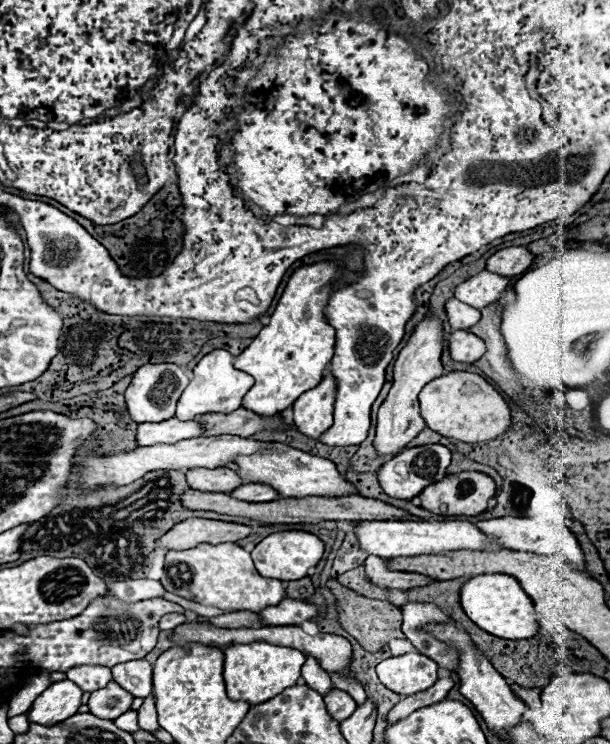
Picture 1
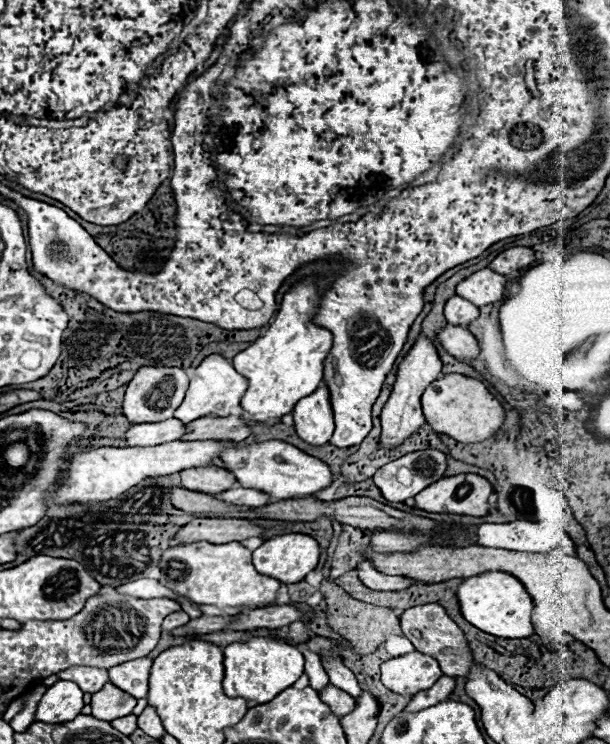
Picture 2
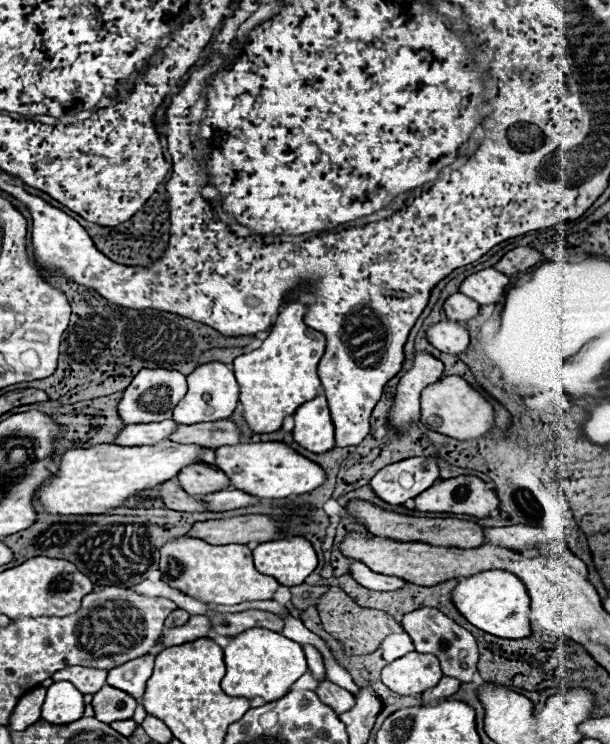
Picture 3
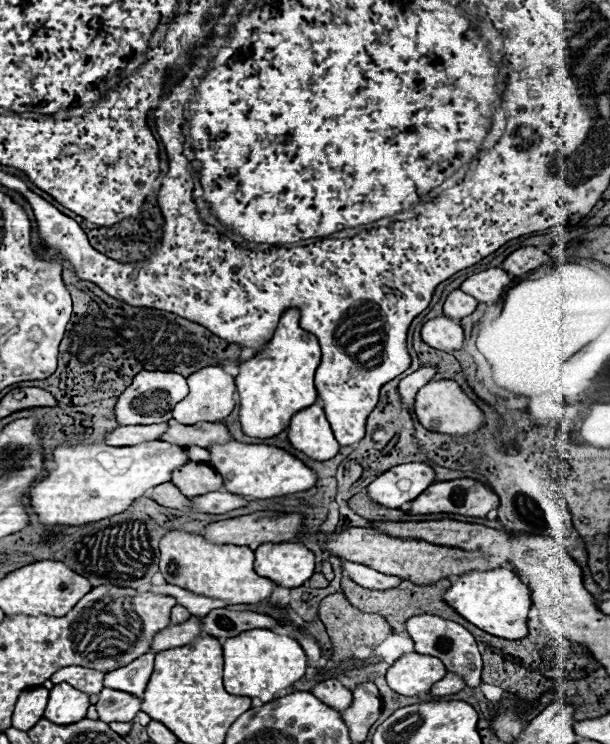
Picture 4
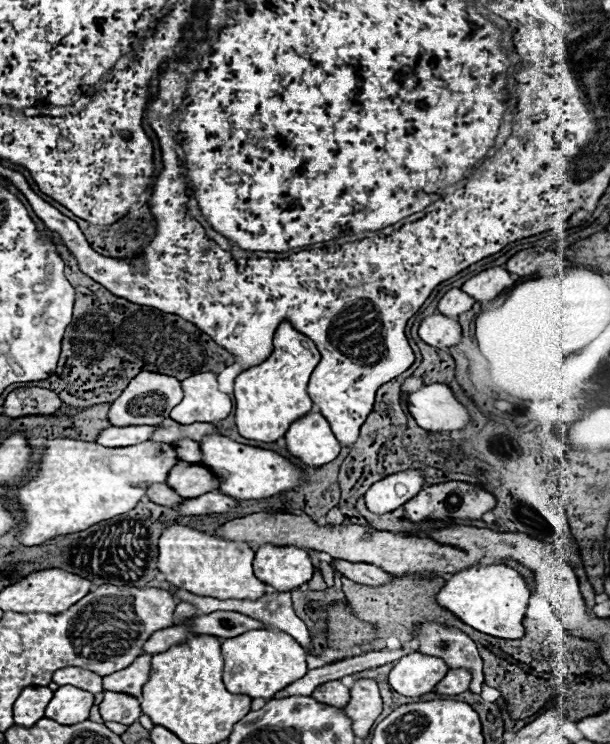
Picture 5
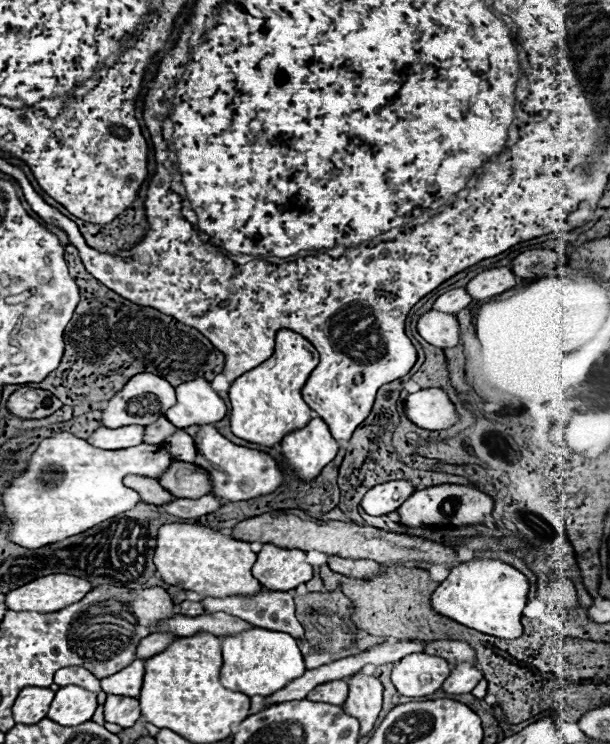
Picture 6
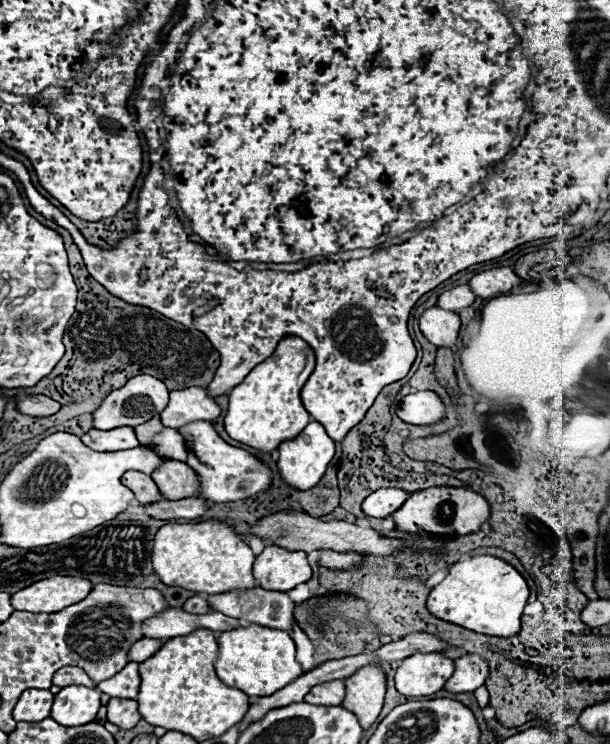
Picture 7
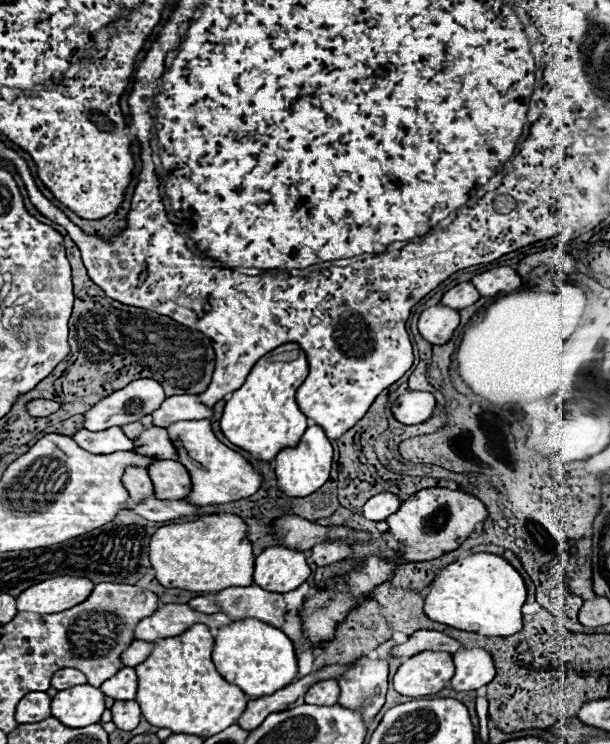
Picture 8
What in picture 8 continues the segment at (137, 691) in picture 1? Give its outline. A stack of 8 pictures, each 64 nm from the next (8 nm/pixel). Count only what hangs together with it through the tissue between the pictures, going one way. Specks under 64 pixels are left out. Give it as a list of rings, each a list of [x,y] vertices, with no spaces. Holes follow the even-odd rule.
[[[122,668],[116,676],[100,686],[100,690],[114,700],[134,700],[136,698],[136,672],[134,668]]]

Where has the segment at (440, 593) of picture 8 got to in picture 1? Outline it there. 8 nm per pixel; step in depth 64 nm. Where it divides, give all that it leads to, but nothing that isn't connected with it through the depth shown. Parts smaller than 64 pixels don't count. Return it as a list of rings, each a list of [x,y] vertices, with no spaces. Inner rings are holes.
[[[484,574],[474,576],[464,582],[460,590],[460,602],[466,616],[488,634],[494,634],[504,640],[524,640],[532,638],[538,632],[538,624],[534,620],[534,604],[530,596],[522,590],[516,578],[508,574]]]

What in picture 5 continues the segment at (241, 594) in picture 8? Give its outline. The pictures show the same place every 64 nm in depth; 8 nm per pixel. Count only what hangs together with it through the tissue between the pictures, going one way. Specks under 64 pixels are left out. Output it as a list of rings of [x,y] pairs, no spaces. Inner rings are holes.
[[[178,590],[176,592],[180,596],[182,602],[190,602],[194,604],[200,614],[212,614],[212,612],[218,612],[218,610],[228,610],[228,612],[240,612],[244,616],[250,616],[250,618],[256,618],[260,620],[266,628],[282,628],[284,632],[288,632],[292,638],[296,638],[308,652],[312,648],[312,640],[308,636],[308,630],[306,630],[306,624],[294,614],[294,608],[292,608],[292,598],[290,598],[290,592],[274,592],[274,594],[264,594],[262,598],[258,600],[218,600],[218,598],[210,598],[210,596],[196,596],[196,594],[190,594],[190,592],[184,592],[184,590]]]

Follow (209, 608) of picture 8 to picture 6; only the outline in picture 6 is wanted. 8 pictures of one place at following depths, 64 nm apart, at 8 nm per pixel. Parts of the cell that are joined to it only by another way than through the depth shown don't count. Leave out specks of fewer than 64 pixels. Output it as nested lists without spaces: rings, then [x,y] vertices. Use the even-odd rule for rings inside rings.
[[[184,600],[180,604],[180,614],[188,614],[188,616],[200,616],[204,614],[204,606],[200,602],[190,602],[190,600]]]

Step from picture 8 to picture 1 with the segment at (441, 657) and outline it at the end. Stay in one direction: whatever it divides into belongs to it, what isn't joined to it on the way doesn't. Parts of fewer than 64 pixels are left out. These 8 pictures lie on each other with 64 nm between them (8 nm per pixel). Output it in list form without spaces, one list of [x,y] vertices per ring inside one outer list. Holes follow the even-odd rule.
[[[420,652],[386,658],[376,666],[376,672],[388,690],[402,696],[428,690],[438,680],[438,664]]]

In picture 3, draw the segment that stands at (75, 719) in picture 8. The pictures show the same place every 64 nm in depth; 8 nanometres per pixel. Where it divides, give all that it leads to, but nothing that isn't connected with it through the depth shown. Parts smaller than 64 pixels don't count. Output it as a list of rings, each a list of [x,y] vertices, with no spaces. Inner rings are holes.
[[[54,682],[48,688],[44,706],[42,706],[42,720],[50,724],[70,724],[84,716],[84,700],[82,692],[78,692],[70,682]]]

